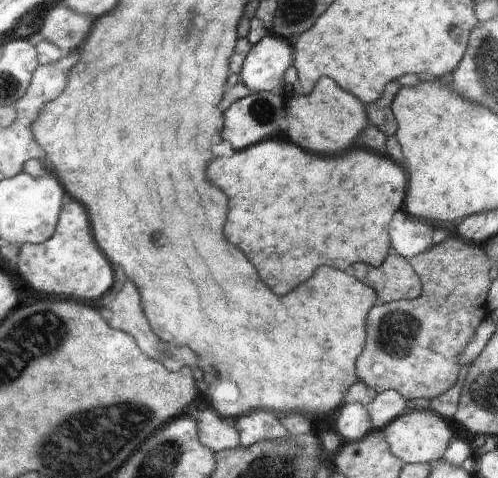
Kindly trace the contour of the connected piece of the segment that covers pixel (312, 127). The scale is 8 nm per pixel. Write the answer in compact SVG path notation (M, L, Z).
M328 77L319 81L313 89L314 93L304 94L297 87L287 87L285 95L289 97L285 133L292 142L301 149L308 149L316 155L338 155L350 149L352 143L364 133L370 124L366 121L364 105L338 83Z

